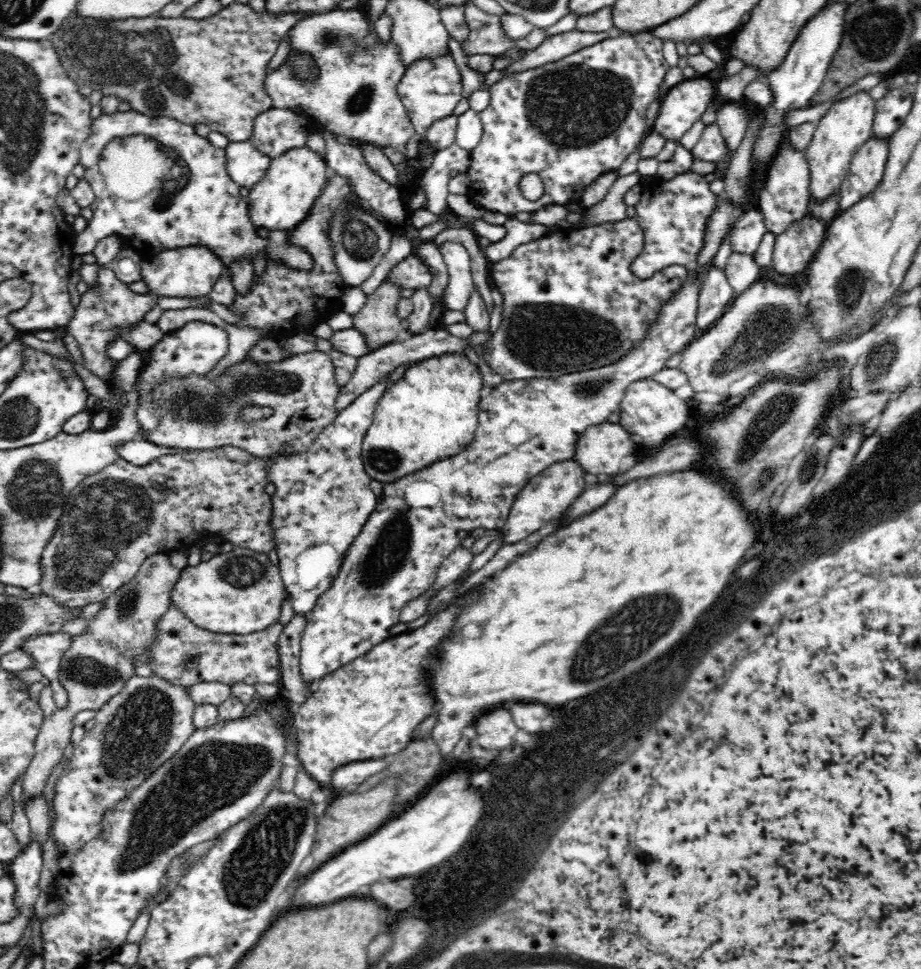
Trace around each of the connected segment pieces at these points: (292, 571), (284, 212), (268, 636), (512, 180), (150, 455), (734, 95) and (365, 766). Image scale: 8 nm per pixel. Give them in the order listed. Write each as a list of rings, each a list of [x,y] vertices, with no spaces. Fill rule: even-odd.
[[[389,374],[384,377],[379,384],[360,394],[350,406],[339,411],[336,420],[314,438],[308,450],[287,457],[274,457],[267,464],[268,482],[276,486],[271,498],[271,525],[279,558],[279,573],[290,594],[295,614],[306,616],[315,607],[318,597],[330,589],[349,546],[361,533],[367,518],[378,504],[379,496],[370,489],[372,477],[366,473],[361,456],[362,440],[373,422],[376,405],[388,388]]]
[[[305,147],[288,149],[284,154],[280,154],[278,158],[271,159],[269,170],[264,178],[258,182],[258,185],[252,186],[245,192],[248,201],[248,216],[250,222],[254,223],[256,230],[264,227],[268,230],[284,230],[284,232],[290,234],[289,232],[295,226],[298,226],[302,219],[306,218],[314,201],[320,196],[322,185],[326,182],[327,170],[325,157]]]
[[[171,604],[167,614],[157,623],[158,632],[156,640],[151,643],[151,648],[145,653],[146,664],[162,677],[178,686],[194,686],[198,682],[223,682],[228,686],[234,686],[236,682],[244,684],[278,684],[281,674],[279,665],[278,642],[282,634],[283,626],[280,622],[268,626],[266,630],[250,634],[218,634],[208,630],[200,629],[188,621],[174,605]]]
[[[649,31],[634,33],[633,35],[618,34],[612,38],[606,38],[606,40],[598,42],[598,44],[582,48],[582,50],[578,50],[578,52],[566,56],[566,58],[561,58],[560,60],[549,62],[548,64],[544,64],[544,66],[531,68],[524,72],[510,73],[502,78],[500,82],[495,82],[489,88],[491,97],[490,105],[486,107],[486,110],[479,113],[483,125],[483,134],[480,144],[470,151],[471,166],[467,174],[470,176],[471,184],[466,195],[479,206],[483,206],[486,211],[500,212],[510,218],[514,214],[518,214],[518,212],[540,210],[540,208],[546,206],[546,204],[564,206],[569,203],[578,203],[580,205],[581,196],[586,188],[588,188],[588,185],[595,182],[605,173],[616,171],[622,166],[626,158],[642,144],[644,138],[648,136],[649,132],[647,132],[645,124],[646,111],[649,104],[653,102],[654,99],[657,98],[657,94],[660,93],[659,88],[661,87],[665,74],[670,68],[662,55],[662,43],[662,40],[650,34]],[[531,173],[540,176],[544,187],[544,194],[542,194],[536,202],[526,200],[526,198],[522,196],[522,191],[520,191],[520,180],[522,180],[526,174]]]
[[[137,438],[128,440],[116,446],[121,458],[132,463],[134,466],[144,466],[150,464],[152,460],[168,454],[176,454],[177,449],[160,446],[146,439]]]
[[[745,66],[734,76],[726,78],[726,80],[718,81],[715,84],[716,96],[714,96],[714,105],[721,106],[726,103],[743,102],[745,99],[744,90],[746,86],[760,77],[755,66]]]
[[[369,758],[368,760],[349,762],[339,766],[331,774],[331,786],[334,795],[350,790],[363,783],[370,776],[381,773],[389,764],[388,758]]]

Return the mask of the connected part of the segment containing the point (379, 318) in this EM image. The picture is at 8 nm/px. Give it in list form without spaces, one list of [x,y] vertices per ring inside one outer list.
[[[384,281],[353,316],[353,327],[364,333],[368,349],[377,349],[402,337],[405,328],[396,309],[402,289],[396,283]]]

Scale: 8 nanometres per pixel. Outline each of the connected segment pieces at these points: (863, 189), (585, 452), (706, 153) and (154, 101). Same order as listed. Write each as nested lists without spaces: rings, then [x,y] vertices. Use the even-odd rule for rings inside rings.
[[[872,137],[854,153],[850,162],[850,169],[847,171],[845,180],[842,181],[838,190],[840,210],[843,211],[854,206],[878,188],[878,184],[882,182],[882,176],[884,176],[886,162],[888,162],[888,137]]]
[[[609,421],[590,426],[576,440],[573,458],[592,474],[616,474],[622,458],[636,452],[636,442],[620,423]]]
[[[715,122],[705,126],[702,137],[694,146],[691,155],[695,160],[717,164],[717,172],[714,174],[722,178],[729,169],[729,160],[732,158],[729,157],[727,150],[720,128]]]
[[[234,1],[229,6],[226,6],[222,10],[218,11],[218,14],[203,18],[194,19],[192,17],[184,17],[180,15],[179,17],[166,18],[160,17],[160,15],[152,15],[144,18],[125,18],[125,19],[112,19],[108,21],[102,21],[94,18],[80,17],[78,13],[74,12],[65,18],[66,22],[58,27],[57,31],[54,31],[50,36],[50,42],[54,44],[54,48],[58,50],[60,54],[60,62],[64,67],[66,74],[79,86],[88,86],[92,90],[99,90],[103,96],[118,96],[119,100],[122,102],[128,102],[132,111],[146,115],[151,118],[157,117],[169,117],[183,124],[197,125],[205,124],[212,129],[212,131],[220,132],[224,134],[226,138],[232,142],[246,142],[252,138],[254,129],[254,120],[264,112],[271,110],[273,108],[272,99],[265,89],[265,76],[266,65],[270,62],[272,56],[280,44],[280,40],[288,33],[291,28],[304,20],[306,15],[302,13],[270,13],[268,9],[263,9],[261,12],[256,12],[253,10],[248,3],[240,3]]]

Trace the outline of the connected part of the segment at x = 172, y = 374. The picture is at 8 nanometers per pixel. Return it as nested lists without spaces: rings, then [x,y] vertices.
[[[190,321],[180,329],[165,333],[165,335],[150,348],[150,360],[142,365],[139,373],[137,393],[138,406],[134,413],[139,424],[139,430],[154,430],[160,424],[160,415],[156,415],[158,405],[152,403],[150,390],[170,379],[184,379],[184,376],[197,374],[206,376],[226,356],[228,350],[228,333],[224,328],[202,321]]]

